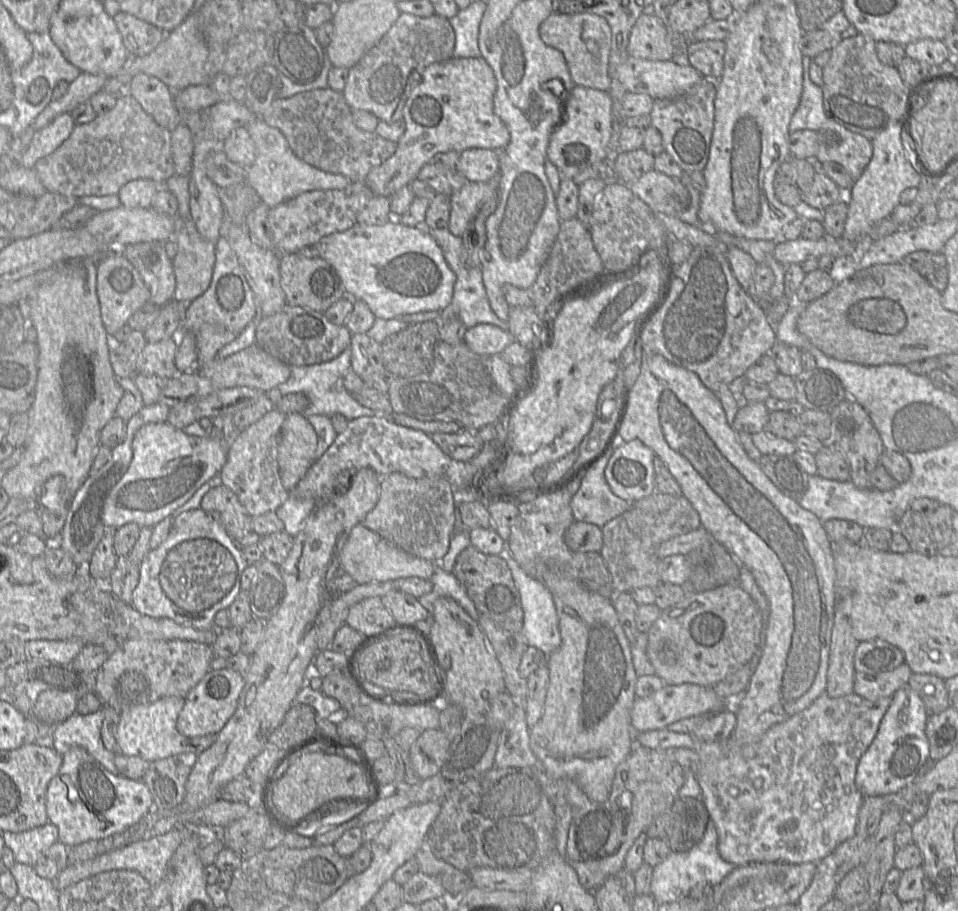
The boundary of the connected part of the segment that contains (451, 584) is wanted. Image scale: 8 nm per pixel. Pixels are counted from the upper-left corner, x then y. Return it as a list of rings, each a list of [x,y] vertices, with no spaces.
[[[434,563],[434,571],[429,580],[433,584],[432,591],[417,598],[419,603],[427,610],[428,616],[433,616],[433,605],[436,599],[451,597],[473,620],[478,621],[480,614],[453,572],[448,573]]]

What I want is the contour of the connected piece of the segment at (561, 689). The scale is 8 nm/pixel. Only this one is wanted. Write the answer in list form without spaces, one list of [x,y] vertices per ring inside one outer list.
[[[553,571],[544,572],[543,584],[550,591],[553,597],[554,605],[556,607],[561,635],[561,645],[556,651],[547,656],[546,666],[549,670],[549,685],[542,715],[537,723],[530,729],[529,745],[534,755],[543,764],[546,771],[552,778],[572,779],[592,801],[603,802],[607,799],[611,791],[617,766],[630,754],[631,750],[633,749],[633,742],[635,739],[635,731],[631,726],[630,714],[634,701],[637,697],[635,687],[638,676],[636,675],[633,666],[631,644],[625,636],[625,633],[619,623],[617,613],[612,605],[611,600],[601,596],[596,592],[588,590],[577,580],[563,577],[561,574],[556,574]]]

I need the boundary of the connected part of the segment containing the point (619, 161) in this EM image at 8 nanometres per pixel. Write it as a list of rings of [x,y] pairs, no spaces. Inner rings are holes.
[[[643,147],[632,151],[619,151],[614,164],[618,180],[629,187],[643,174],[654,169],[654,159],[655,156]]]

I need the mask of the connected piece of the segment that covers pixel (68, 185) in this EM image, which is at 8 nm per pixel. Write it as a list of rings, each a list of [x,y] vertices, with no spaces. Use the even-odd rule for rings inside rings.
[[[123,92],[118,95],[116,105],[110,111],[97,115],[96,118],[89,123],[75,125],[71,135],[53,153],[38,160],[33,169],[47,191],[75,198],[83,196],[115,195],[126,183],[138,179],[152,180],[160,185],[161,188],[164,188],[166,181],[175,174],[171,151],[171,131],[159,126],[130,94]]]

